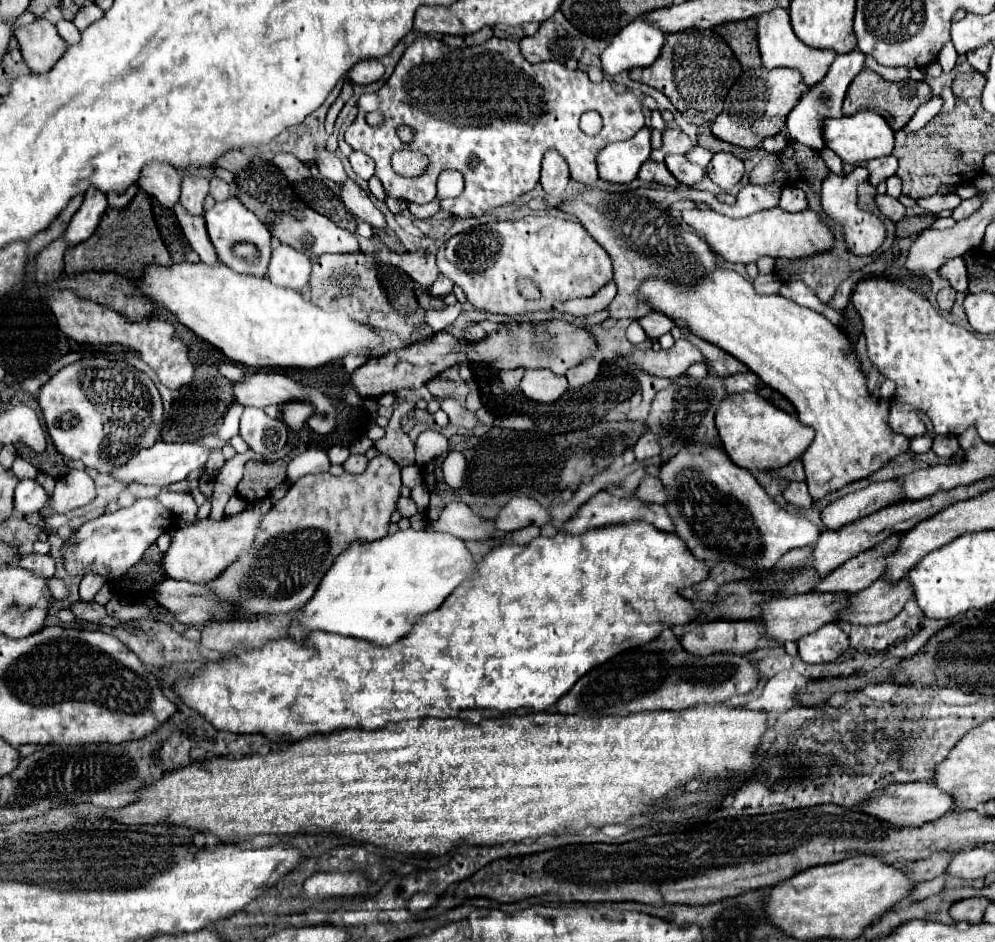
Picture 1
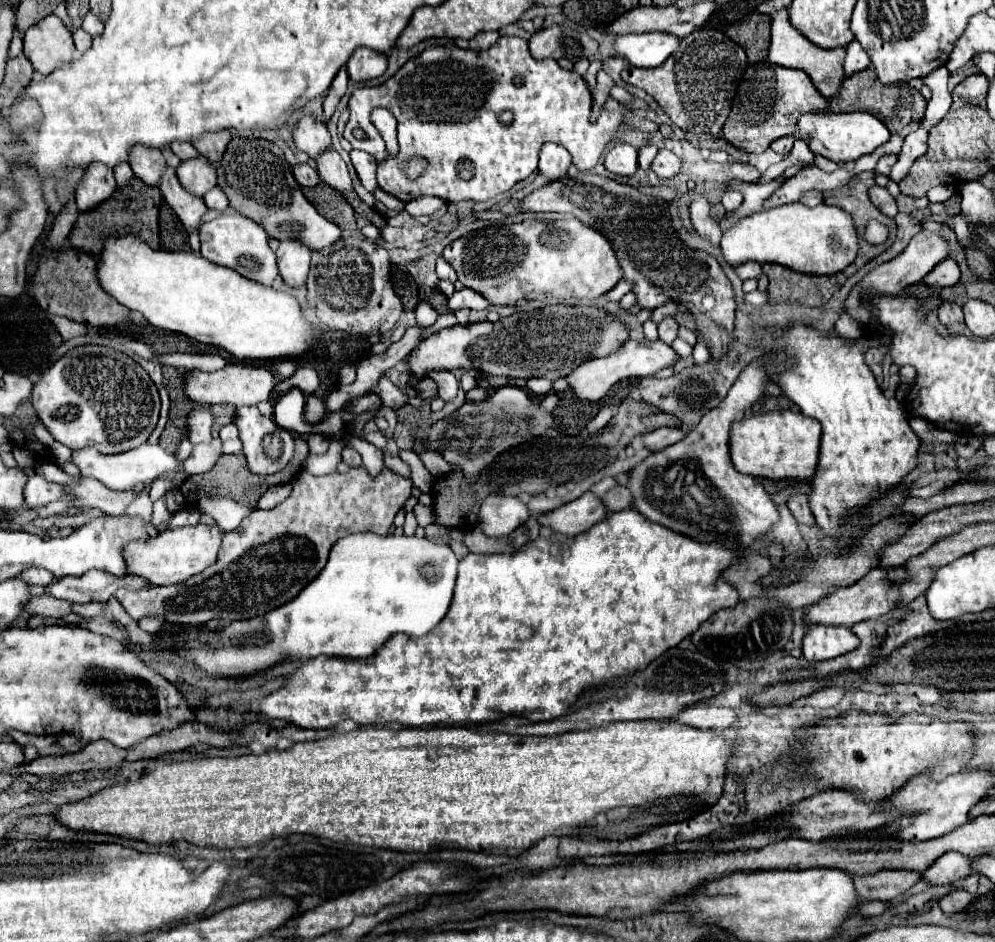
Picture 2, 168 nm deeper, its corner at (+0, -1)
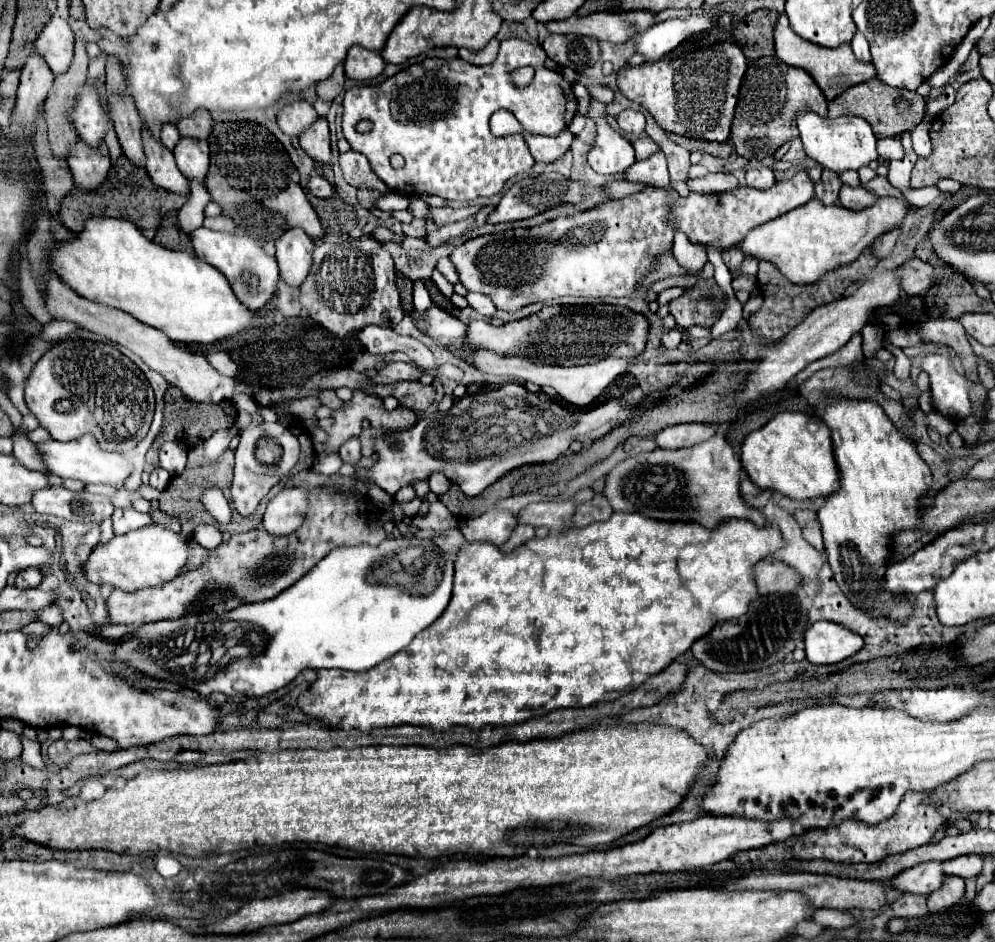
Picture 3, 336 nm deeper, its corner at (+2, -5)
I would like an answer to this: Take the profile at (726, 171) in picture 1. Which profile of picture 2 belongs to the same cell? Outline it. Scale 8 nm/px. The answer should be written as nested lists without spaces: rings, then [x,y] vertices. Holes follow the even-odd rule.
[[[730,164],[730,174],[732,178],[740,182],[758,182],[760,172],[752,164]]]

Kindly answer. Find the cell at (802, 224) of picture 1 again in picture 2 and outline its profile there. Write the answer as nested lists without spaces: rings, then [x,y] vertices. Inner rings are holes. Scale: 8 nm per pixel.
[[[796,202],[742,218],[736,226],[724,232],[720,248],[726,262],[732,266],[754,260],[758,264],[780,264],[804,274],[830,276],[842,272],[854,262],[858,252],[858,234],[854,220],[842,208],[826,204],[810,208]]]

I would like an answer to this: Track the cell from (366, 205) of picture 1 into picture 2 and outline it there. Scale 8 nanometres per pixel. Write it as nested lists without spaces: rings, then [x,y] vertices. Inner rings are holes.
[[[330,146],[330,150],[326,154],[320,154],[316,158],[316,166],[318,166],[318,174],[320,178],[340,190],[340,192],[352,192],[352,180],[348,176],[348,170],[346,170],[346,164],[342,160],[342,156],[334,150],[334,146]]]

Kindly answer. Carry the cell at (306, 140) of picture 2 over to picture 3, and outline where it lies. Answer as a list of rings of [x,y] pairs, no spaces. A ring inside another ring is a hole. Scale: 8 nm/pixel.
[[[294,102],[278,112],[278,126],[290,138],[298,138],[306,132],[316,120],[320,120],[318,112],[308,102]]]

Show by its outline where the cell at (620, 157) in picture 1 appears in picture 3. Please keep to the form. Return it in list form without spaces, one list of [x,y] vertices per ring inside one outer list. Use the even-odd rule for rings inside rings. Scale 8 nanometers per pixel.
[[[592,100],[588,118],[596,122],[596,142],[594,148],[588,154],[588,164],[598,172],[598,174],[620,174],[626,172],[634,164],[634,148],[630,142],[626,142],[620,134],[616,134],[610,124],[602,118],[606,114],[606,104]]]

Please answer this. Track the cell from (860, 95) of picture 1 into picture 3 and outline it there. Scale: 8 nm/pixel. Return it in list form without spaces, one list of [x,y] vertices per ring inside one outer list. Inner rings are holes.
[[[872,78],[868,82],[862,82],[862,84],[848,88],[846,92],[842,92],[840,96],[836,96],[830,102],[830,106],[828,106],[830,118],[844,116],[844,114],[852,114],[852,116],[860,116],[860,118],[868,120],[874,134],[878,138],[886,138],[886,136],[896,136],[896,134],[902,134],[906,130],[916,128],[924,120],[926,102],[916,92],[892,90],[890,86],[884,86],[884,82],[880,82],[878,78]]]

